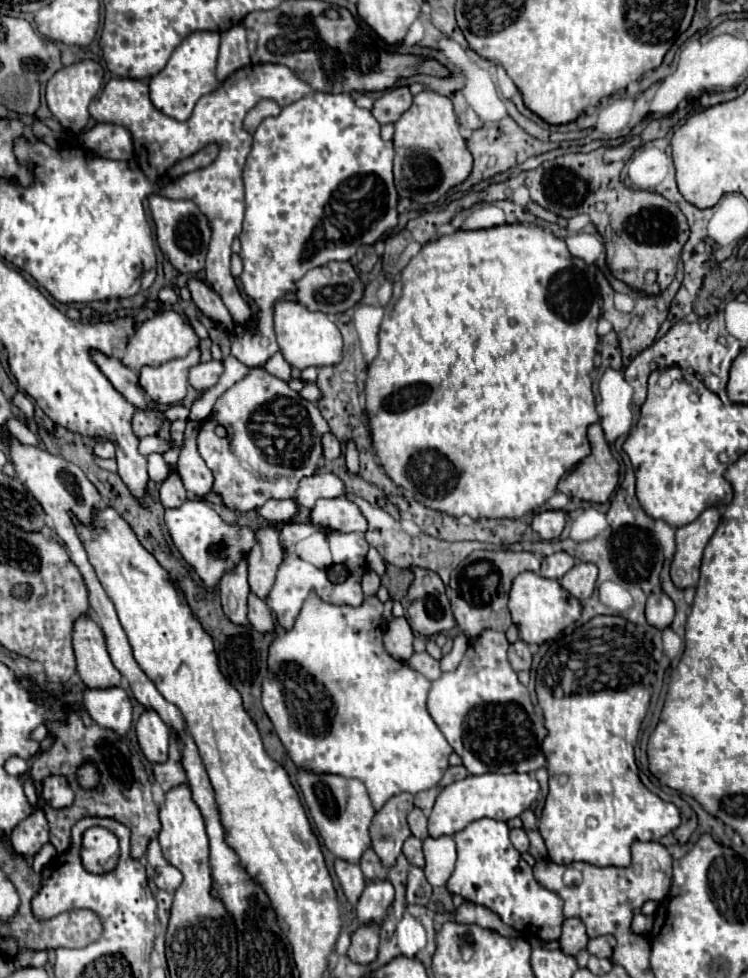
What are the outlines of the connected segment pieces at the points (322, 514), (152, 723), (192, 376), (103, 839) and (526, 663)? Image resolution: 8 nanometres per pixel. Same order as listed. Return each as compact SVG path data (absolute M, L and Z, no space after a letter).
M343 495L335 499L319 499L311 509L311 523L341 533L351 533L351 531L363 533L367 529L367 519L359 511L359 507L353 505Z
M147 709L141 713L135 731L143 755L151 763L165 763L169 747L169 727L163 723L163 719L153 709Z
M209 361L209 363L199 363L189 371L189 385L203 393L205 389L213 387L219 381L219 375L223 373L223 363L221 361Z
M91 827L83 835L83 863L93 873L111 871L119 857L119 843L111 831L101 827Z
M517 641L511 645L509 649L509 663L515 671L523 671L523 669L529 669L531 667L531 651L527 647L527 643L523 641Z

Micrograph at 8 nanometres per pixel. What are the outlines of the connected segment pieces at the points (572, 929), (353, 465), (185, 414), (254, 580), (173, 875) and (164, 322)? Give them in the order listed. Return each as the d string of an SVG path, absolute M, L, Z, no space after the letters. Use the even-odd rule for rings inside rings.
M565 919L563 921L563 933L559 937L559 949L565 955L577 955L581 949L587 947L587 933L581 919Z
M353 441L347 443L345 463L347 463L347 469L349 469L351 475L357 475L359 473L359 459L357 459L357 449L355 449L355 443Z
M171 405L163 411L163 415L169 419L169 421L175 421L175 419L189 419L189 409L183 407L183 405Z
M265 525L255 531L255 545L249 555L249 587L261 599L267 597L269 589L275 583L275 573L283 561L283 549L279 545L277 529Z
M173 865L157 867L157 871L155 871L155 885L159 889L165 889L165 891L173 893L181 885L181 871L177 867L173 867Z
M163 311L161 315L155 315L139 325L135 337L129 341L129 345L121 357L121 363L129 369L135 369L135 371L139 371L145 365L157 367L157 365L163 365L171 359L185 357L197 345L199 345L199 337L195 335L195 331L189 325L185 325L183 317L175 311Z

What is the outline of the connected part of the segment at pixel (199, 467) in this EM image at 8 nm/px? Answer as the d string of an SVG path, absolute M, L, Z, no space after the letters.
M187 421L185 427L185 439L181 447L181 455L177 461L177 469L181 475L181 481L187 491L195 493L197 497L205 497L213 487L213 473L201 459L197 451L197 433L201 423L199 421Z

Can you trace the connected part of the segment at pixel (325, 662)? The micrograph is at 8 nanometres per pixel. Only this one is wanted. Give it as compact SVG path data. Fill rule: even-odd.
M311 593L293 629L279 633L269 645L269 675L263 681L261 701L299 769L363 781L375 811L379 811L397 793L419 793L435 787L449 767L447 759L453 749L425 707L429 689L427 677L407 667L405 661L387 655L383 647L383 603L377 597L365 597L359 607L339 607L323 603Z

